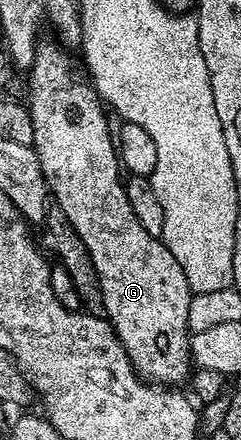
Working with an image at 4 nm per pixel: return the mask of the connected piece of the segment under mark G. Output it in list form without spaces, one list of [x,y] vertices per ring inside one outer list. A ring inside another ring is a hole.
[[[38,44],[33,64],[27,73],[30,77],[27,104],[31,123],[35,127],[32,147],[37,152],[45,184],[56,208],[61,209],[71,227],[79,231],[79,239],[83,239],[91,255],[91,263],[95,263],[95,271],[103,287],[105,317],[123,343],[135,372],[142,379],[162,387],[180,386],[177,384],[181,380],[184,382],[191,373],[191,334],[187,328],[191,290],[187,275],[183,275],[183,267],[179,267],[179,262],[175,260],[175,255],[171,255],[165,242],[155,235],[147,235],[139,219],[135,219],[127,199],[119,149],[114,134],[109,134],[103,102],[88,80],[80,81],[77,78],[72,59],[60,49],[60,44],[57,45]]]

